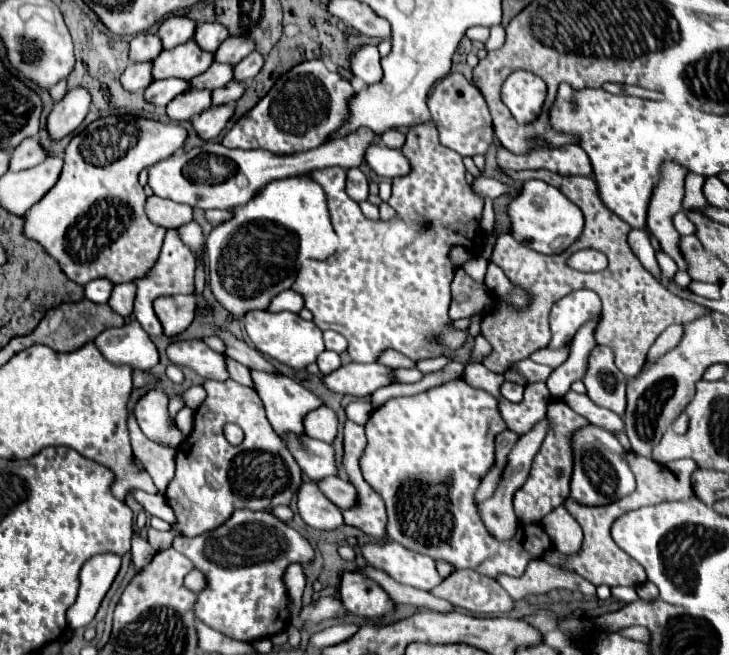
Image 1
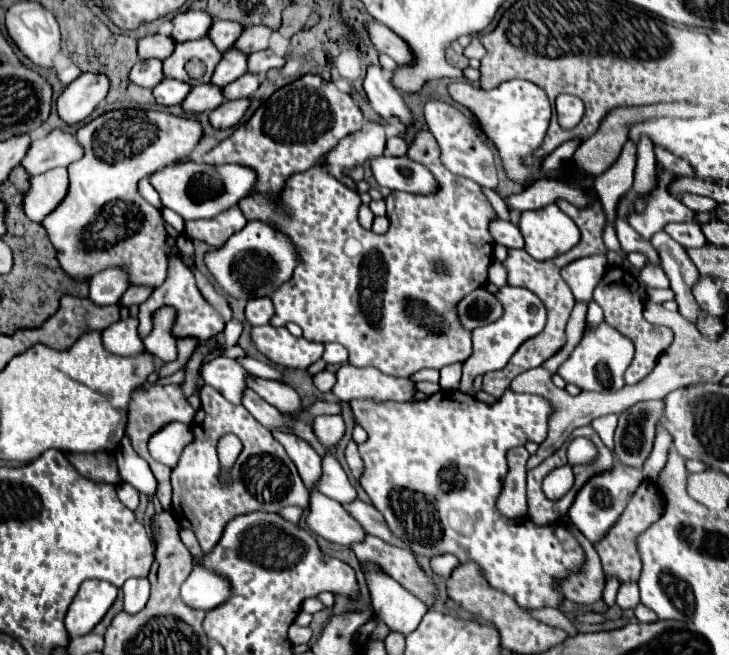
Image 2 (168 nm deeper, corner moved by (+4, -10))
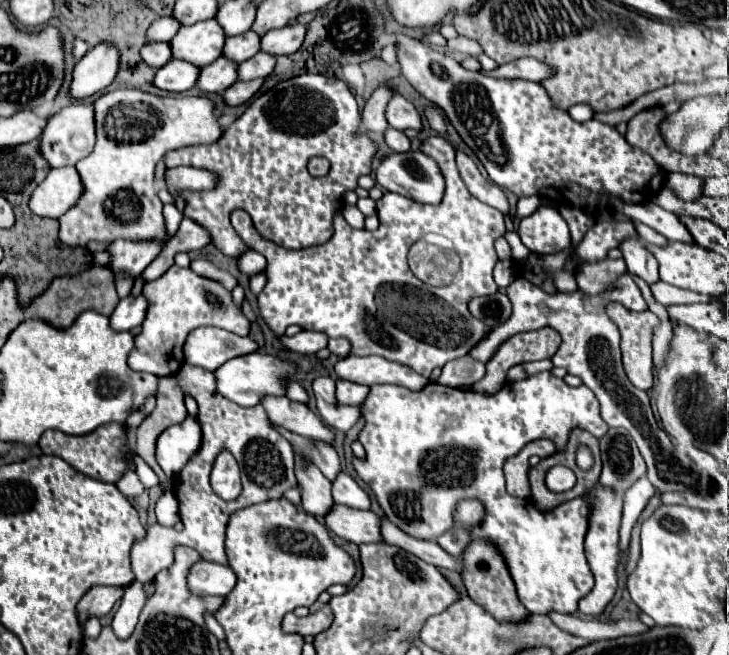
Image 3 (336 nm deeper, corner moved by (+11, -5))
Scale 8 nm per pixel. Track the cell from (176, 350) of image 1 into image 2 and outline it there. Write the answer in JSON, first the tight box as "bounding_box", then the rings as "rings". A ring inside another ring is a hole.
{"bounding_box":[202,358,252,404],"rings":[[[214,358],[202,370],[204,382],[216,388],[232,404],[242,404],[246,380],[250,376],[252,374],[248,370],[244,370],[236,360],[230,358]]]}

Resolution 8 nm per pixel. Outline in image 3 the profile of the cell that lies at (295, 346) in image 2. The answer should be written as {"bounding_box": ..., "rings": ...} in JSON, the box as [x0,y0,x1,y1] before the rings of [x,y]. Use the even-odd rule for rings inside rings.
{"bounding_box":[279,331,327,355],"rings":[[[301,331],[293,337],[279,337],[281,345],[289,351],[295,351],[295,353],[305,353],[305,355],[313,355],[317,353],[319,349],[327,347],[327,337],[323,333],[317,333],[317,331]]]}

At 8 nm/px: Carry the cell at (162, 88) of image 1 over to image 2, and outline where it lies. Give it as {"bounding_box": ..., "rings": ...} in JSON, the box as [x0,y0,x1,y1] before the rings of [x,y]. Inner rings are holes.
{"bounding_box":[154,78,192,106],"rings":[[[164,78],[154,88],[154,98],[156,98],[158,104],[174,106],[174,104],[182,104],[190,90],[192,90],[192,86],[186,84],[186,82],[180,82],[180,80],[174,80],[174,78]]]}

